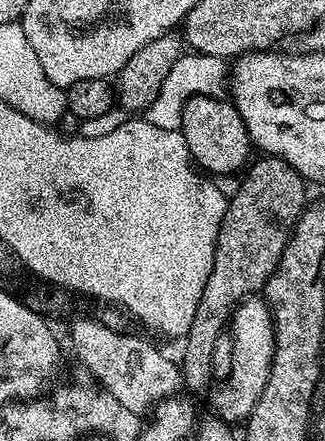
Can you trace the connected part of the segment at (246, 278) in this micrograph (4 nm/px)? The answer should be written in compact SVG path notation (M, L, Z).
M272 156L258 159L258 162L248 163L245 179L238 184L234 194L228 195L223 224L219 224L211 276L207 276L207 284L203 284L203 296L199 296L195 320L191 320L191 328L183 335L185 351L179 357L179 369L186 391L194 390L204 395L214 385L211 351L215 348L215 340L226 333L237 306L247 296L264 291L265 282L275 272L283 248L287 248L293 229L307 205L306 179L295 172L287 160Z

